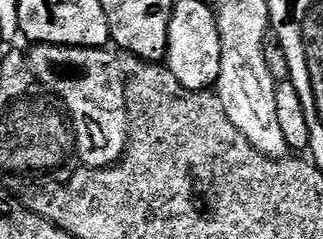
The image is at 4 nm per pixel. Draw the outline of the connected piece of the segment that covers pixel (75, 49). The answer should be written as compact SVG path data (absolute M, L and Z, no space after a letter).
M46 42L34 45L32 49L27 54L29 71L63 103L77 144L76 157L80 165L85 168L113 165L121 158L129 139L129 117L125 80L108 54L110 51L91 46L52 46Z

